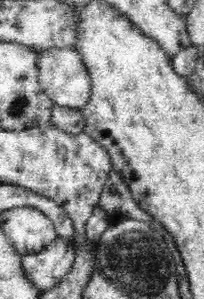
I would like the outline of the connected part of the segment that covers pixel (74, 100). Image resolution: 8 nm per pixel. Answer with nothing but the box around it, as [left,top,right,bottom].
[36,47,90,109]

